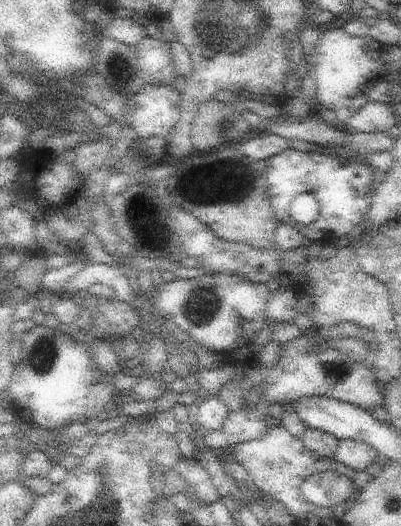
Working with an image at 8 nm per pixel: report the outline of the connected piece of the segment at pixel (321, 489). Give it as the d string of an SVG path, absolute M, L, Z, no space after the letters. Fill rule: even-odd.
M336 471L314 473L301 484L305 500L317 507L337 507L348 502L355 492L353 480Z

